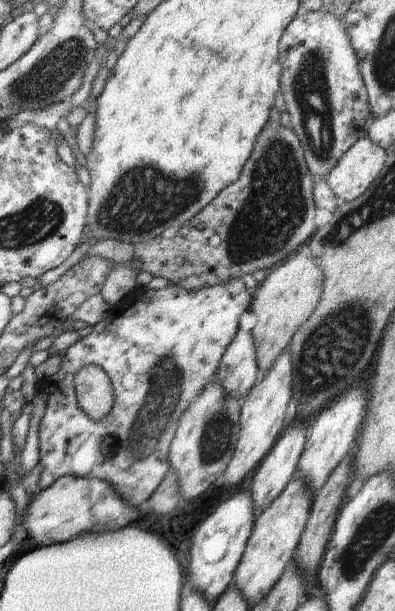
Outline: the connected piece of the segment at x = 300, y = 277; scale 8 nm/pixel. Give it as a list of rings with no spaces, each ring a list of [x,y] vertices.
[[[298,249],[270,271],[266,279],[252,291],[249,309],[258,319],[250,332],[255,339],[259,378],[267,375],[277,357],[290,347],[299,327],[303,327],[303,323],[312,317],[323,291],[323,269],[317,265],[313,256],[307,257]]]

